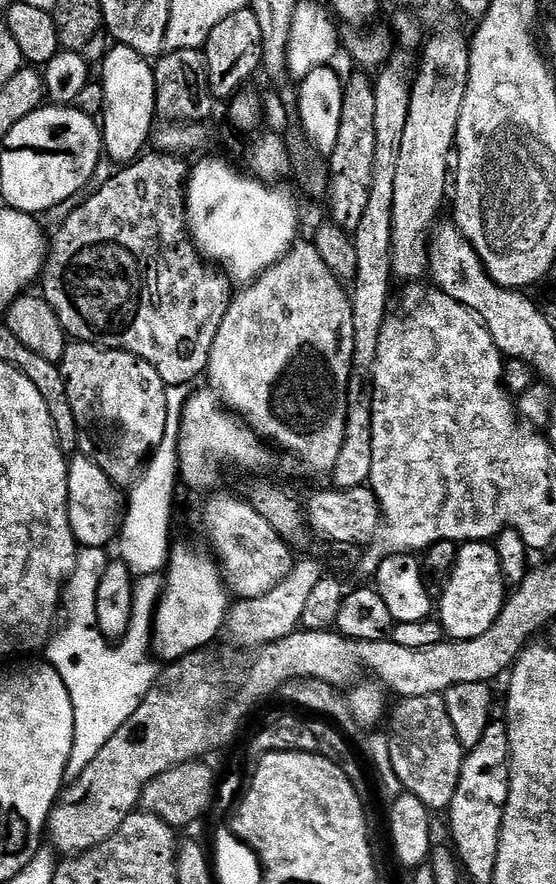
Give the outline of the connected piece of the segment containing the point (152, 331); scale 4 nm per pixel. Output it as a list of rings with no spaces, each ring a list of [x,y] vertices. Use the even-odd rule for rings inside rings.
[[[141,155],[127,165],[129,174],[136,176],[136,188],[124,188],[120,192],[118,181],[106,181],[100,192],[92,196],[93,206],[101,208],[101,212],[96,208],[84,208],[80,212],[84,219],[80,229],[77,232],[72,228],[65,230],[65,250],[72,252],[77,248],[80,253],[71,256],[64,252],[57,258],[52,268],[53,296],[50,296],[50,303],[69,337],[141,356],[161,372],[169,386],[175,386],[188,384],[199,376],[201,379],[207,373],[214,342],[234,303],[234,284],[227,275],[206,263],[190,235],[184,211],[189,165],[184,165],[187,163],[178,156],[148,155]]]

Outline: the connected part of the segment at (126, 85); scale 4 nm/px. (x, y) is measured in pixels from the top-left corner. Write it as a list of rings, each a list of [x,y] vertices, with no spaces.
[[[122,43],[115,47],[109,50],[104,60],[104,100],[108,103],[108,117],[102,120],[102,135],[107,155],[132,162],[147,149],[144,148],[147,144],[149,147],[157,123],[158,72],[153,61],[138,50]]]

